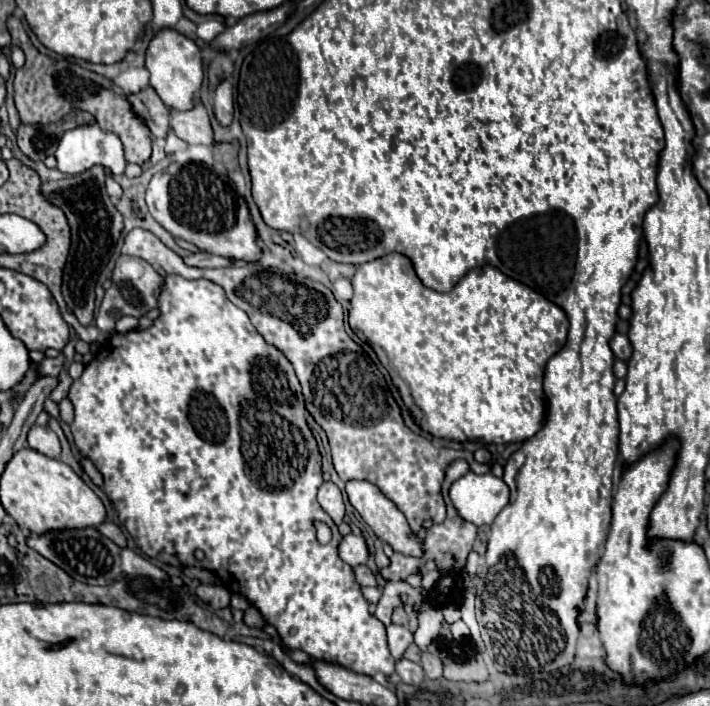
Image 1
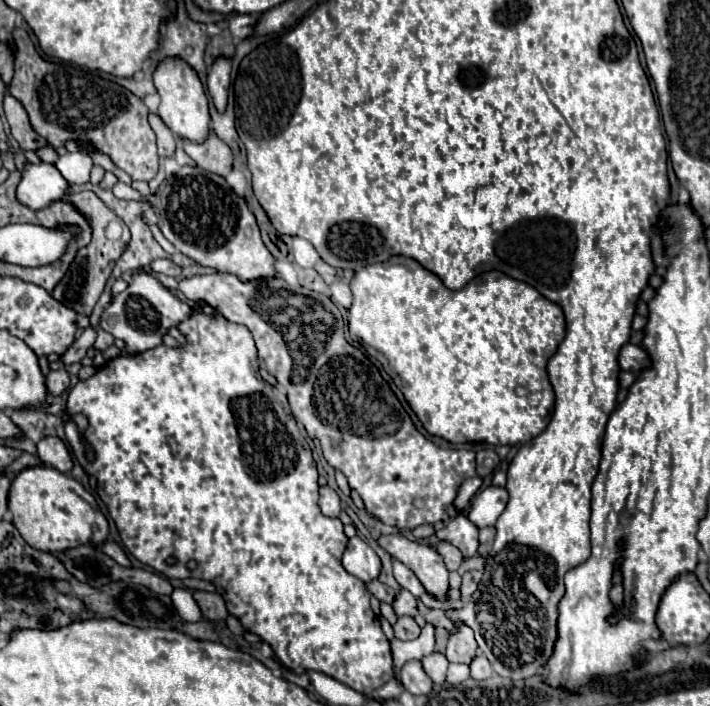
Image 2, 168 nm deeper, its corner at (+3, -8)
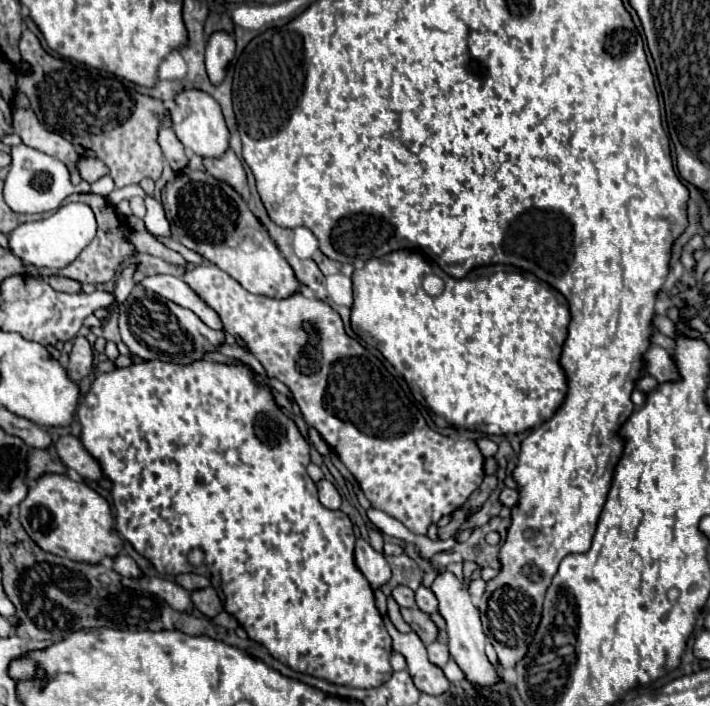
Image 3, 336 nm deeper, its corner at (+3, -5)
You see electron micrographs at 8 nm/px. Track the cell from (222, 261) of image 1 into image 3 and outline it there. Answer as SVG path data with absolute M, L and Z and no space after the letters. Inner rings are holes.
M131 262L131 264L127 264L127 266L121 270L121 274L117 276L115 290L113 290L115 304L111 304L111 308L107 308L107 310L109 310L109 316L113 314L115 306L119 306L119 304L121 304L121 302L123 302L123 300L129 296L129 292L133 290L133 286L135 286L135 280L133 280L135 270L137 270L137 262Z

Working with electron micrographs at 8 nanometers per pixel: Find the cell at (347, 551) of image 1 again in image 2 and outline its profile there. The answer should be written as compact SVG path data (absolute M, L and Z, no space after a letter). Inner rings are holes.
M359 537L349 539L349 545L343 555L343 567L355 575L357 579L369 583L379 577L381 573L381 559L379 555Z

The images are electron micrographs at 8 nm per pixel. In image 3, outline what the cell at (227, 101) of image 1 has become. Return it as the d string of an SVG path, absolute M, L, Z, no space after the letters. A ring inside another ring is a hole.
M215 32L209 38L207 50L205 50L205 64L207 64L207 76L211 84L221 84L225 78L225 68L231 62L235 54L235 40L225 32Z

